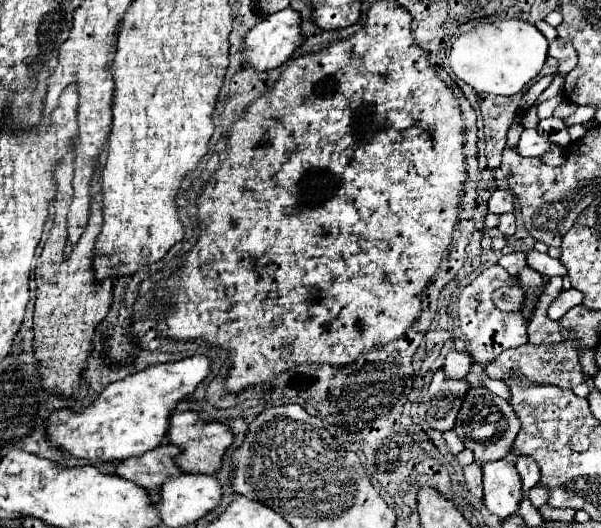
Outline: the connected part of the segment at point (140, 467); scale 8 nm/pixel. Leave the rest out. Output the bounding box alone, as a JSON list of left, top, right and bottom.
[115,444,183,502]

